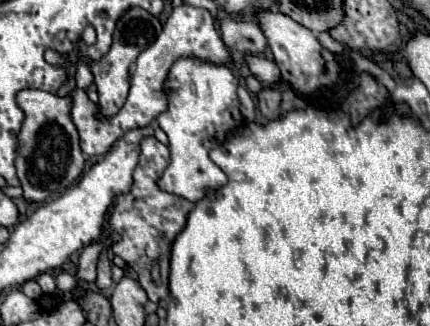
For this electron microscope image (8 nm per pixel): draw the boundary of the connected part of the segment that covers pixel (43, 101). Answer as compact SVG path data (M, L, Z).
M22 89L16 93L16 103L24 111L24 121L18 131L16 147L16 175L24 191L24 199L42 203L62 191L66 191L82 173L82 149L78 131L72 123L70 95L56 95L42 89Z

